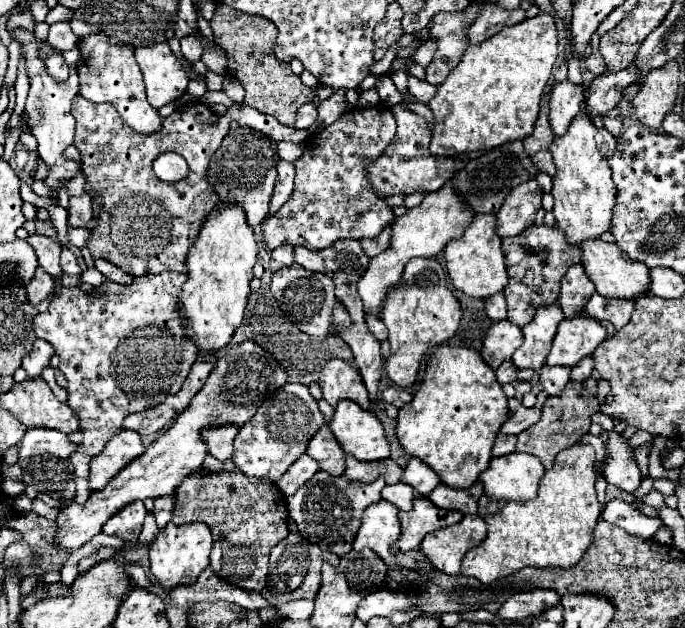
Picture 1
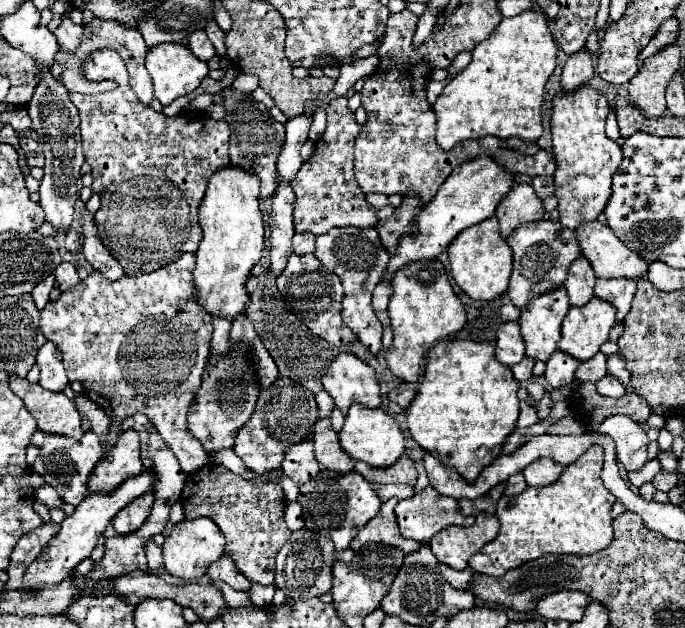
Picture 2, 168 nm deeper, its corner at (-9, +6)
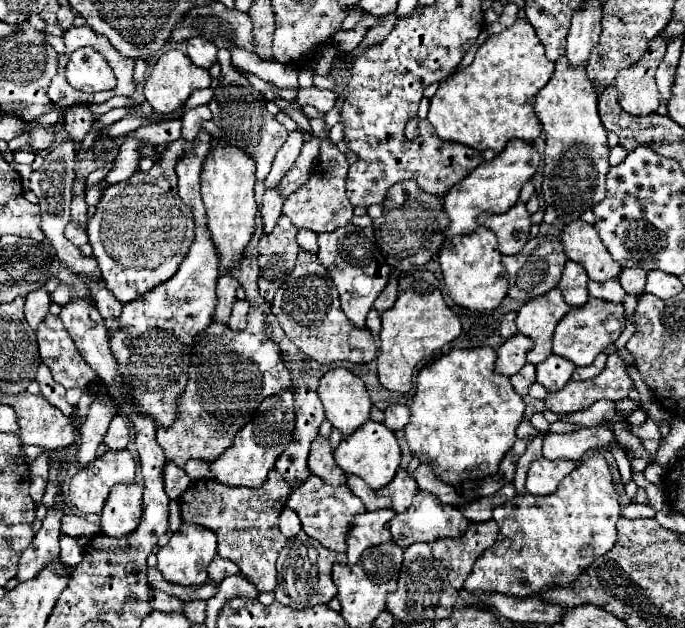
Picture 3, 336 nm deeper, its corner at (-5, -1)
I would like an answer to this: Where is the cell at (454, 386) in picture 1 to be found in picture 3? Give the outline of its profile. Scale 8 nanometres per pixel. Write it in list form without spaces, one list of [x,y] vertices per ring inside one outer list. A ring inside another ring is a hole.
[[[490,347],[452,349],[449,354],[443,354],[419,370],[417,392],[411,402],[411,420],[405,426],[405,438],[411,446],[411,452],[421,462],[431,464],[435,474],[439,474],[447,484],[457,486],[465,480],[477,480],[495,474],[501,458],[513,448],[513,442],[517,440],[515,430],[523,420],[525,402],[513,390],[509,378],[495,372],[496,359],[496,351]]]

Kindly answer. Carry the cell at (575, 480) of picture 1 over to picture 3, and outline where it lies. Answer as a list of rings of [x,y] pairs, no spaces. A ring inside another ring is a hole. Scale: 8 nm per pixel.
[[[593,452],[587,460],[583,460],[579,464],[579,468],[575,468],[557,488],[555,494],[549,494],[549,496],[533,496],[533,494],[525,494],[525,496],[515,496],[509,504],[503,506],[507,512],[493,512],[493,520],[497,522],[497,526],[501,528],[501,538],[491,546],[487,548],[475,562],[471,574],[467,576],[465,580],[465,588],[471,590],[471,592],[501,592],[501,594],[507,594],[507,596],[517,596],[517,598],[527,598],[527,596],[533,596],[537,594],[543,586],[547,584],[571,584],[591,562],[595,556],[601,556],[605,552],[609,552],[617,540],[617,532],[615,532],[615,522],[619,520],[619,502],[617,502],[617,494],[615,494],[615,488],[613,488],[613,482],[611,482],[611,474],[609,474],[609,466],[607,462],[603,460],[603,456],[599,452]]]

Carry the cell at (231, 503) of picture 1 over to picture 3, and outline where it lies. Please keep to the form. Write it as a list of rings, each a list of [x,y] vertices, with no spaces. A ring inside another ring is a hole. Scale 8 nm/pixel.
[[[271,470],[271,476],[263,488],[235,488],[213,478],[195,480],[179,498],[179,506],[183,522],[205,526],[217,534],[217,552],[221,558],[235,562],[241,574],[253,582],[259,592],[271,592],[277,584],[275,560],[287,542],[287,538],[279,532],[277,516],[285,508],[289,494],[291,490],[287,488],[285,480],[279,476],[279,472]]]

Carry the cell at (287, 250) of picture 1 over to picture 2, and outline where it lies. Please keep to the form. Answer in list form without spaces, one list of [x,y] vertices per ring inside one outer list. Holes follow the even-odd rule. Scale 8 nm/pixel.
[[[295,233],[295,237],[293,237],[293,249],[299,255],[313,253],[315,251],[315,235],[313,233]]]

